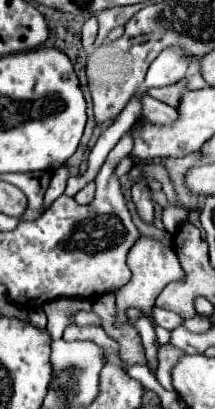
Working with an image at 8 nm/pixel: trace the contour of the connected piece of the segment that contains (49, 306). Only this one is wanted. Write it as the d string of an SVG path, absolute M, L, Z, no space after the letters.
M73 296L73 298L59 298L59 300L47 302L43 306L43 310L47 314L47 320L49 320L47 330L49 330L51 338L61 338L65 326L69 326L69 322L73 320L75 310L73 310L71 304L77 304L77 312L81 312L81 310L87 310L89 312L91 306L93 306L91 300L77 298L77 296Z

